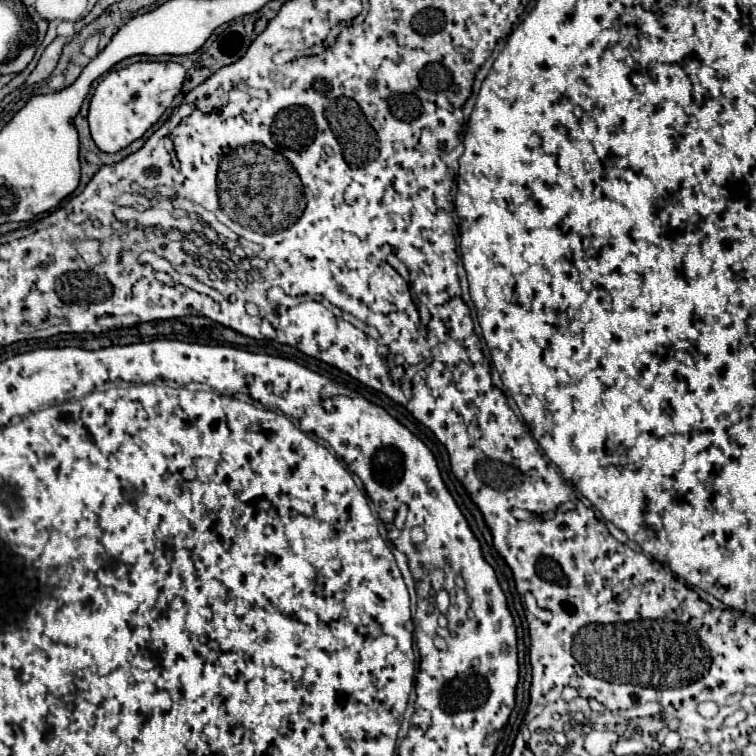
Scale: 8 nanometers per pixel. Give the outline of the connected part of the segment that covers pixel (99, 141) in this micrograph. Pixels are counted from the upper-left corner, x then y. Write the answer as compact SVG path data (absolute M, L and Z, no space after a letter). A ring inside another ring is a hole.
M138 61L124 69L110 71L98 83L88 111L90 133L98 149L104 153L116 153L140 139L180 93L184 77L186 69L174 61Z

